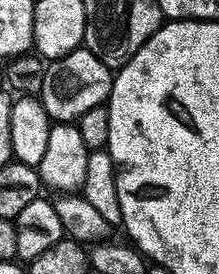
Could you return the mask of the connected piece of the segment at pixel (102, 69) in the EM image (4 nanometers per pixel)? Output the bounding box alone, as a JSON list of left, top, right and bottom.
[37,47,112,123]

